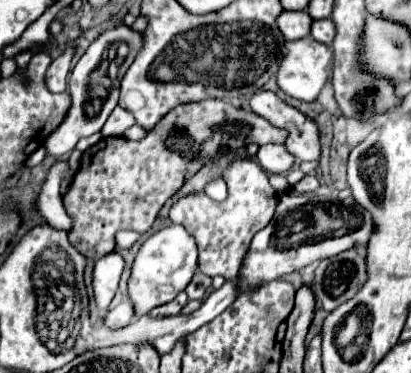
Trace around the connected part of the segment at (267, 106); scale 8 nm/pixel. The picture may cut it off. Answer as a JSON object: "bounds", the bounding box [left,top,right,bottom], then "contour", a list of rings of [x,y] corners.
{"bounds":[250,90,320,162],"contour":[[[272,90],[258,92],[250,98],[252,112],[264,116],[270,124],[286,128],[290,132],[286,140],[288,152],[292,152],[300,162],[320,158],[320,132],[318,124],[302,114],[298,108],[280,100]]]}

